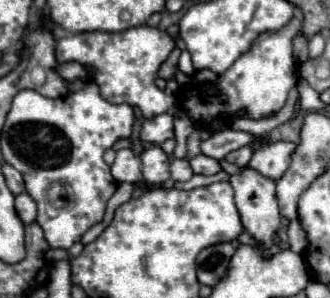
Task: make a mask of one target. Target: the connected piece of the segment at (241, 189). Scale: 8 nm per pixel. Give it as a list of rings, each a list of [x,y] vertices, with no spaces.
[[[246,166],[238,174],[232,174],[228,182],[234,188],[234,200],[236,200],[236,208],[238,208],[240,216],[242,216],[244,230],[250,232],[258,240],[258,248],[270,246],[272,236],[280,226],[280,212],[278,212],[278,202],[276,202],[276,184],[274,184],[274,180],[270,180],[270,178],[262,176],[260,172],[252,170],[250,166]]]

